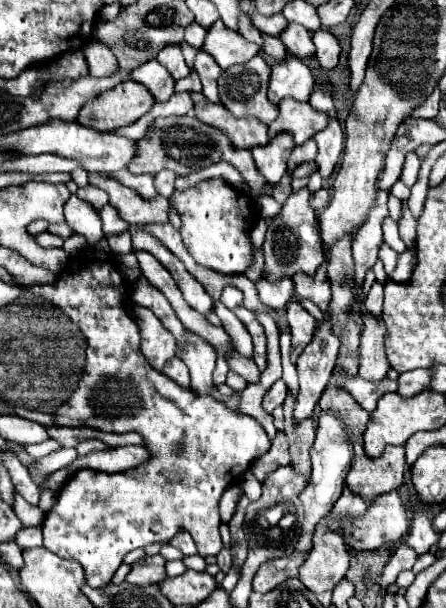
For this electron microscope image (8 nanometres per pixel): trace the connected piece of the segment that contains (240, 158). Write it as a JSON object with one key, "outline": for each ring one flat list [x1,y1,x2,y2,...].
{"outline":[[192,114,182,116,176,126,160,126,160,120,158,120,148,130,148,138,136,142,136,146,138,146,138,154,136,154,134,162,130,162,130,166,128,166,128,170,132,174,156,174,160,170,172,170,176,174,186,176,190,172,206,168,214,162,226,160,234,168,240,170,240,174,244,176,244,180,250,186,248,194,252,198,258,198,258,190,266,184,264,178,260,178,260,172,256,170,256,164,252,162,252,152,250,150,236,150,232,146,232,142,228,142,228,136,222,130,216,130,214,126,208,126,208,124,200,122]]}

